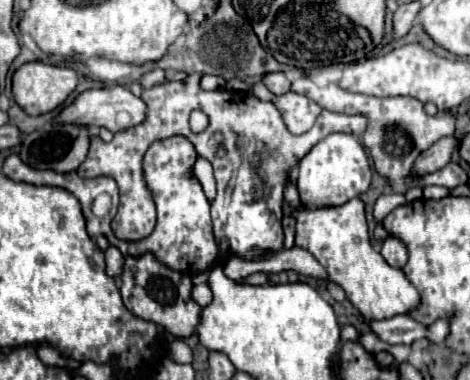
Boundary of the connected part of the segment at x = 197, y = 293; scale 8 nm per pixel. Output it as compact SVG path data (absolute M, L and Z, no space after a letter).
M198 284L198 286L192 288L192 298L194 298L200 306L206 306L206 304L210 304L210 300L212 300L212 292L210 292L210 288L208 288L206 284Z

